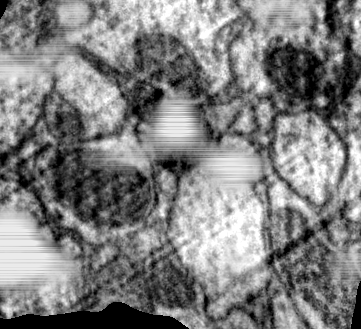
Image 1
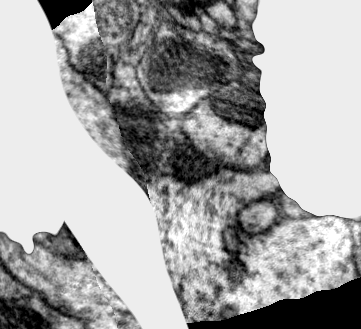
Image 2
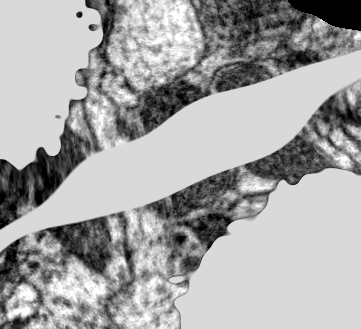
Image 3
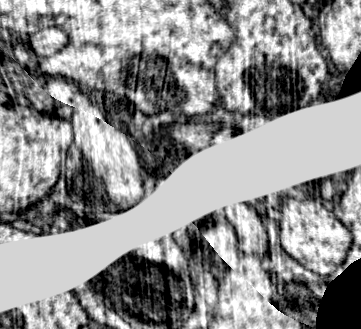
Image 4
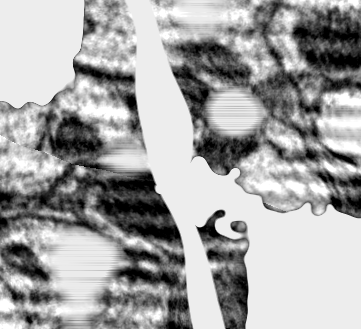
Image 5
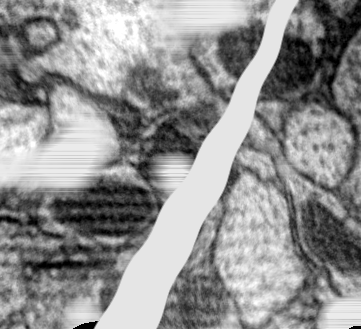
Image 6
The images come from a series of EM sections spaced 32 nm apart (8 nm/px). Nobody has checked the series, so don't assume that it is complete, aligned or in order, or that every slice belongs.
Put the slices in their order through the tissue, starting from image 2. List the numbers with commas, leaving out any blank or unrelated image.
2, 3, 6, 5, 4, 1

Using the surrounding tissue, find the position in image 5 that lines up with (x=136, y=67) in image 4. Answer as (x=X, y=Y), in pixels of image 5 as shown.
(x=188, y=50)

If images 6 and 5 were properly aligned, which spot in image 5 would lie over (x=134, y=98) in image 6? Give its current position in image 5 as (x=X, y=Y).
(x=200, y=71)

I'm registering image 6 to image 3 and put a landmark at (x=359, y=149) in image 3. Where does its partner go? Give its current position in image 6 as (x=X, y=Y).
(x=33, y=241)

